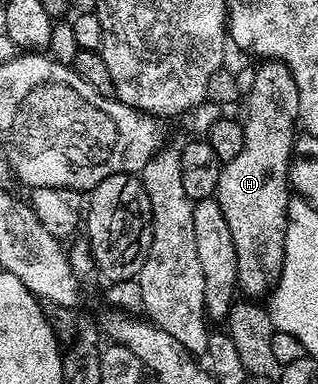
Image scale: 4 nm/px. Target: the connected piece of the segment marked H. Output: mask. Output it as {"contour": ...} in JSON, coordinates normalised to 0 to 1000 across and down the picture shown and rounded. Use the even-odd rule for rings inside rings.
{"contour":[[[836,154],[811,172],[796,232],[770,250],[777,266],[777,313],[767,310],[764,393],[739,414],[695,435],[689,479],[676,518],[714,573],[745,656],[748,747],[783,776],[821,776],[843,768],[868,745],[887,708],[896,664],[899,573],[909,563],[915,487],[906,469],[909,435],[921,422],[921,398],[934,362],[934,310],[943,299],[940,240],[915,182],[884,159]]]}

